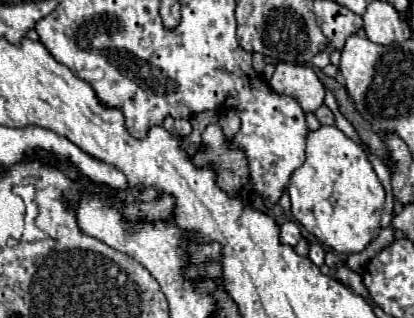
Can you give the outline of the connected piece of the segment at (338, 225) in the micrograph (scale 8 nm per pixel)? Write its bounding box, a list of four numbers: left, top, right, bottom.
[288,126,384,254]

